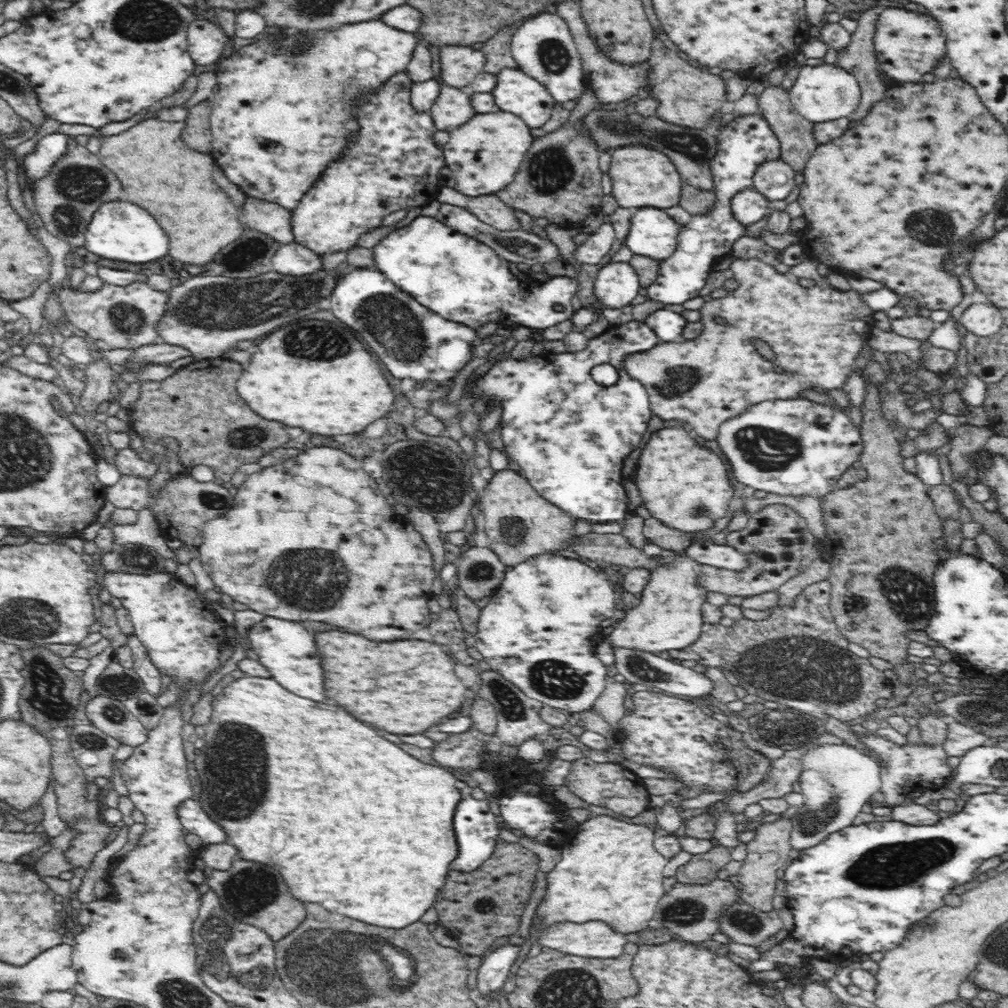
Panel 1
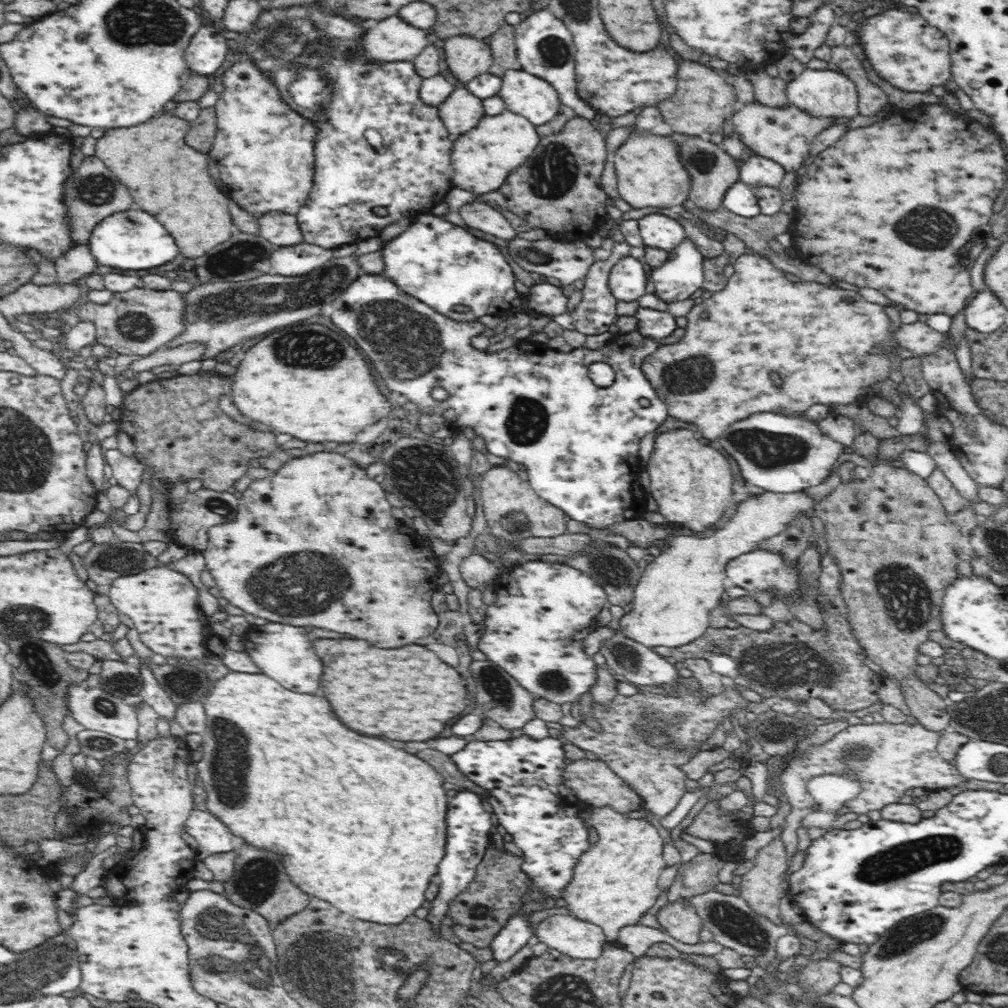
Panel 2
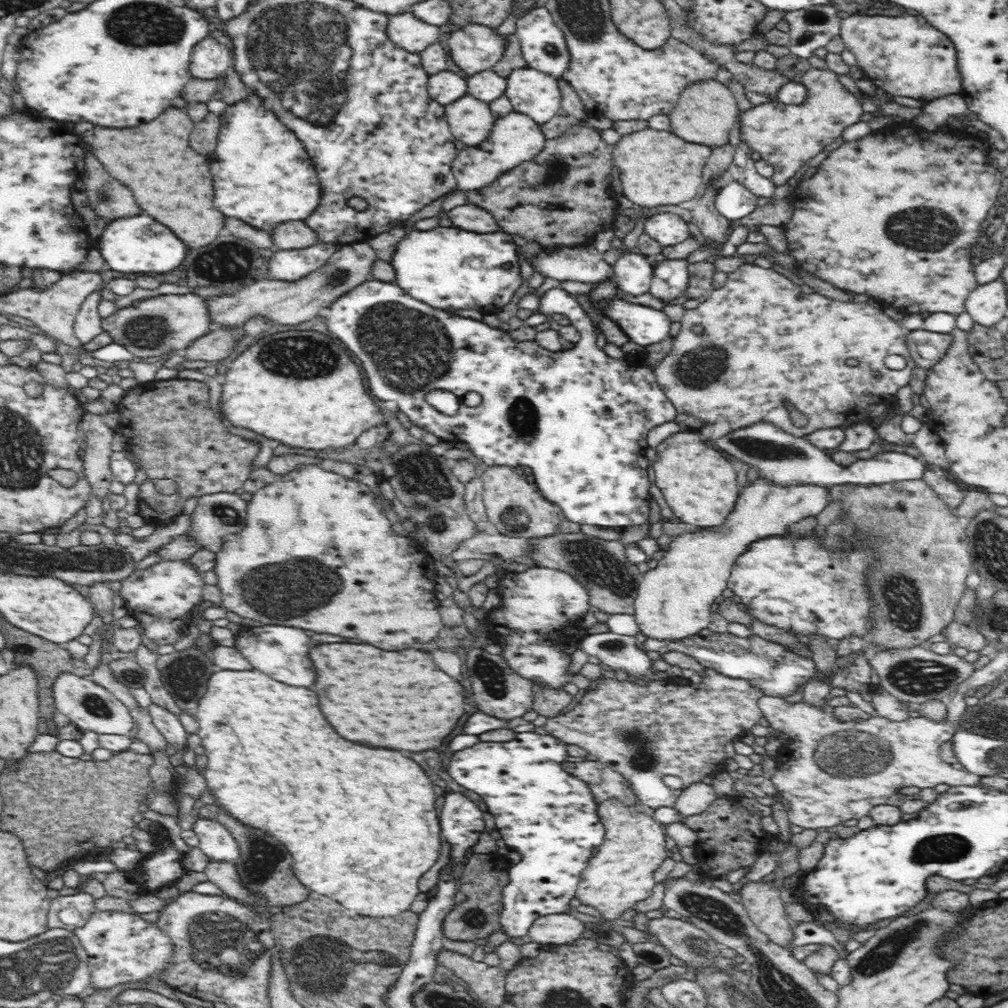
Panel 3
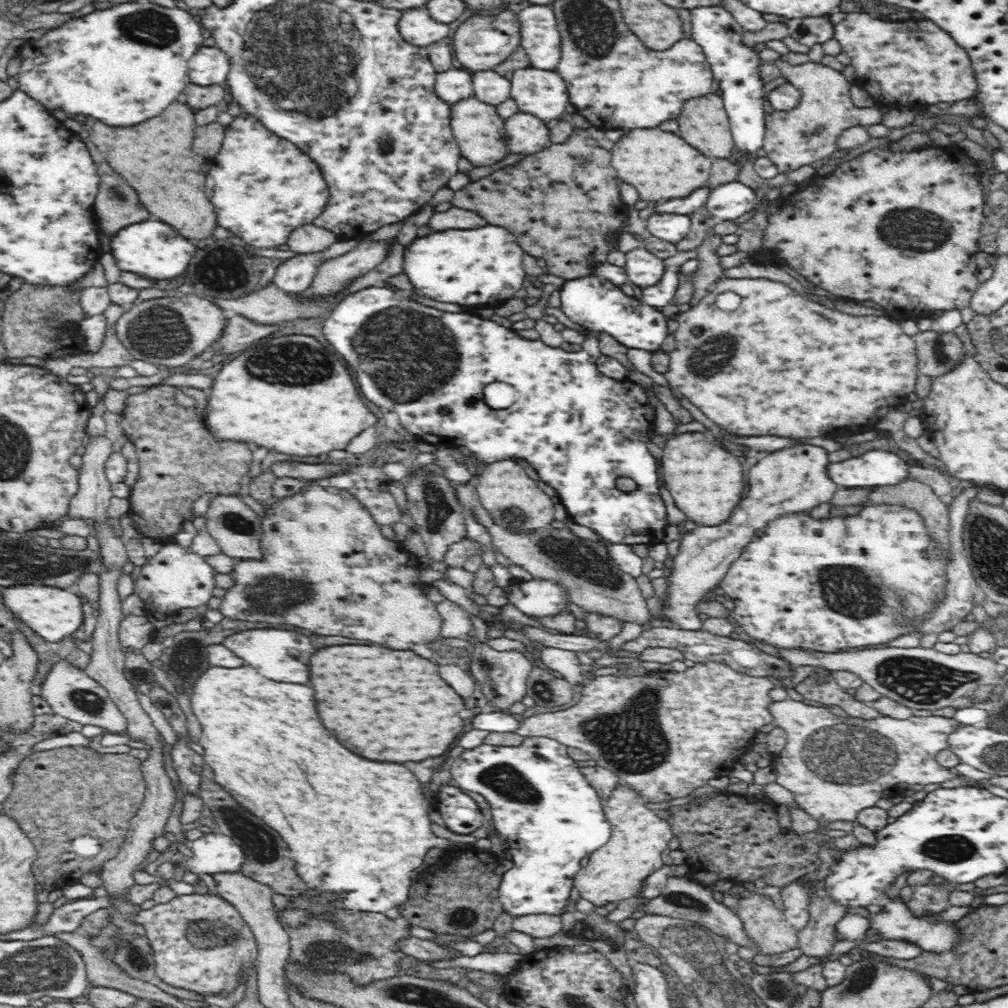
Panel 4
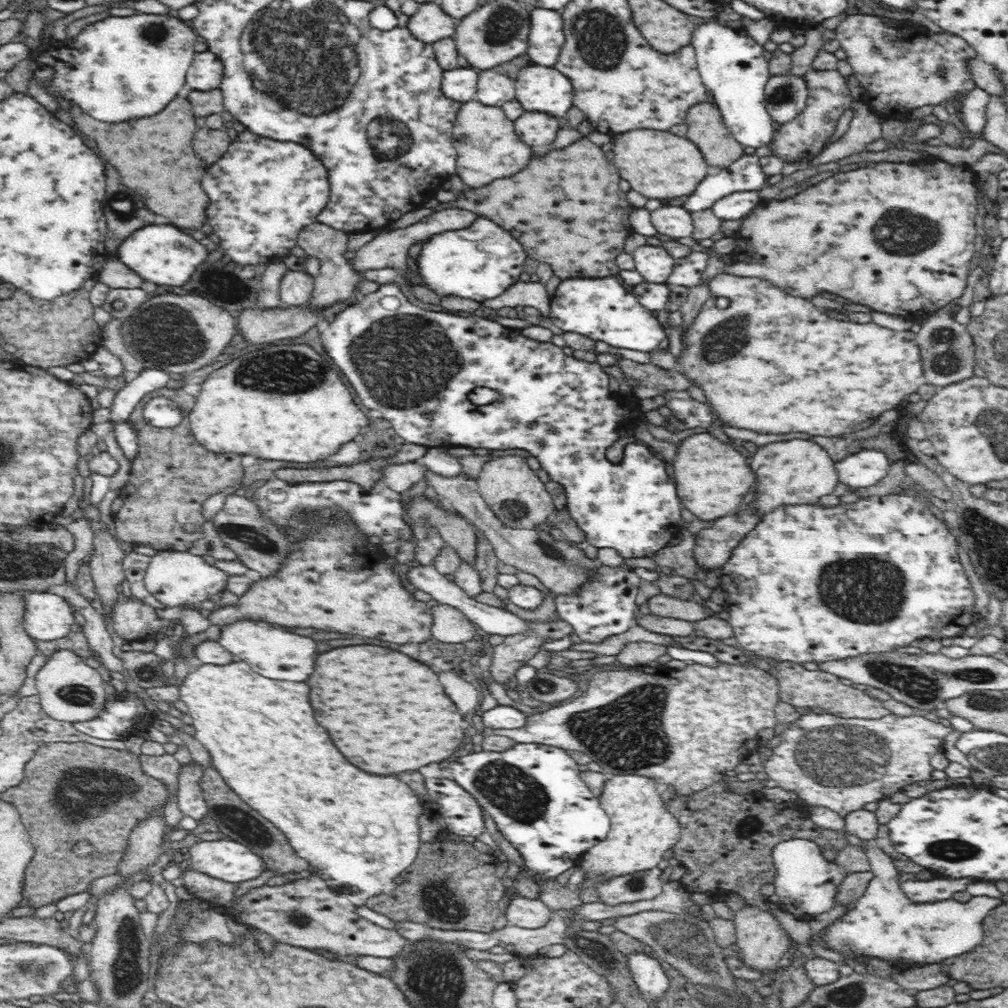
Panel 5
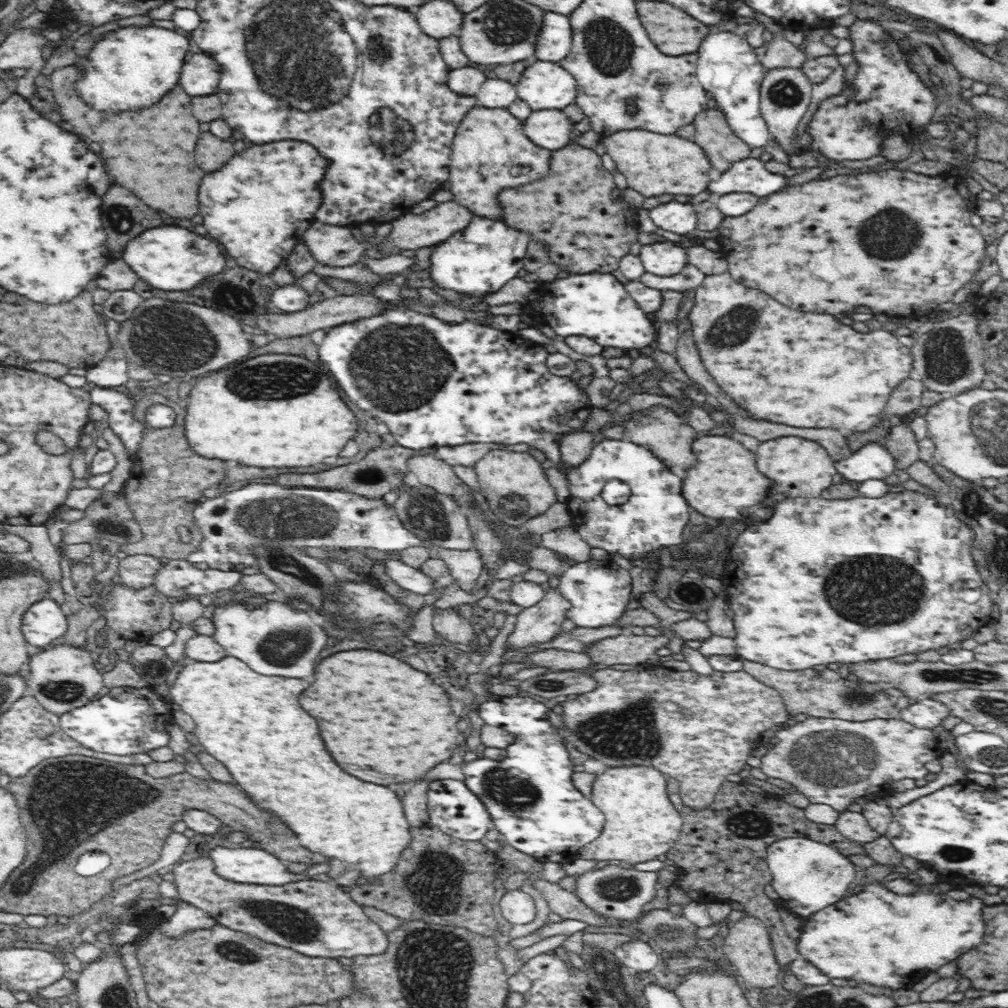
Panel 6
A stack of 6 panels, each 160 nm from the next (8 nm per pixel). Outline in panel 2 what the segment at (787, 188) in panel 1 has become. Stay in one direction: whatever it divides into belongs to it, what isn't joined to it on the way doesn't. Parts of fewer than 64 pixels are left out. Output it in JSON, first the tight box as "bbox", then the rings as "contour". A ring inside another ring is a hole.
{"bbox":[739,154,786,188],"contour":[[[755,154],[740,164],[739,180],[751,187],[778,188],[786,173],[782,165]]]}

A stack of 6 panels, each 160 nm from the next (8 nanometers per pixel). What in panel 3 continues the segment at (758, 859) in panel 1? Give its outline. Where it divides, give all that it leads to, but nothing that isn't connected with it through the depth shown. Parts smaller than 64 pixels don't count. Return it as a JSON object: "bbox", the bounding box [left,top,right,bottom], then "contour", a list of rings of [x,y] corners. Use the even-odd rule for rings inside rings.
{"bbox":[740,877,794,949],"contour":[[[772,877],[763,878],[761,881],[748,881],[744,883],[740,890],[740,900],[746,907],[747,914],[752,922],[757,927],[759,933],[770,938],[770,941],[776,945],[782,946],[784,949],[790,949],[788,944],[794,938],[793,930],[790,929],[790,924],[786,920],[785,905],[780,897],[780,890],[776,887]]]}

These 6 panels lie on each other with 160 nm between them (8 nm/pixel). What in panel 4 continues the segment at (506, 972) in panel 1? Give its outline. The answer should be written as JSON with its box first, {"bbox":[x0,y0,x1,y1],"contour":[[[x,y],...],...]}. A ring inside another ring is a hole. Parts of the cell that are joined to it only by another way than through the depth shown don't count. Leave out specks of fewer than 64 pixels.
{"bbox":[450,737,611,917],"contour":[[[528,737],[523,738],[524,742],[520,746],[492,746],[489,744],[481,744],[472,748],[472,750],[464,750],[456,760],[452,760],[450,764],[450,773],[452,779],[456,780],[458,788],[470,790],[470,792],[478,792],[484,798],[488,798],[488,804],[492,808],[492,816],[494,816],[494,826],[496,832],[502,840],[502,844],[506,846],[506,852],[512,855],[513,867],[501,876],[499,885],[499,899],[502,902],[504,912],[512,915],[512,917],[520,917],[530,914],[550,914],[554,916],[562,916],[570,898],[570,892],[574,886],[574,879],[577,872],[581,869],[580,860],[588,857],[592,852],[598,850],[611,838],[611,824],[606,819],[603,810],[603,800],[597,796],[594,788],[587,782],[582,775],[581,769],[566,751],[567,746],[558,741],[552,741],[546,737]]]}

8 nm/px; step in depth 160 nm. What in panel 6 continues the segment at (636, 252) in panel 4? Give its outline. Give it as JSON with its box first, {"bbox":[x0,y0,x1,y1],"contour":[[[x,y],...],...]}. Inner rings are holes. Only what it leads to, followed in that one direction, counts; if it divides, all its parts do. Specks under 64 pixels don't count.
{"bbox":[639,240,688,276],"contour":[[[668,240],[642,245],[639,257],[646,271],[658,276],[672,276],[688,265],[687,254],[688,249]]]}

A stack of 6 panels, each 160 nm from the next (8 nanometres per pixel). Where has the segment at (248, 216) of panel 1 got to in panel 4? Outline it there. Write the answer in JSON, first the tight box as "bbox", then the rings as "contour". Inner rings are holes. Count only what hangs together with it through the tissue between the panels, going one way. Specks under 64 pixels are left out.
{"bbox":[286,223,338,254],"contour":[[[308,223],[293,230],[286,244],[288,244],[289,250],[297,254],[322,253],[336,241],[338,241],[338,236],[333,232]]]}

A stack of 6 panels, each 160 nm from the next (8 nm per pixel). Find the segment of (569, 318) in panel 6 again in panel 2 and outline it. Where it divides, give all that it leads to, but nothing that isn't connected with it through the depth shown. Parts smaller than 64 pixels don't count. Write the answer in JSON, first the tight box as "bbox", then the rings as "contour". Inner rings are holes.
{"bbox":[636,308,676,341],"contour":[[[639,308],[636,312],[638,318],[638,333],[645,338],[655,341],[670,336],[676,329],[676,320],[672,314],[650,310],[650,308]]]}

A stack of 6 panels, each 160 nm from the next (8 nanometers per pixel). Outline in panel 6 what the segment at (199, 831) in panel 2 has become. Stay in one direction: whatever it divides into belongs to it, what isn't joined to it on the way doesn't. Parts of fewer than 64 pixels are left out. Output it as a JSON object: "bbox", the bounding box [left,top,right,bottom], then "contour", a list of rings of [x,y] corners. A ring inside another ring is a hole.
{"bbox":[208,846,306,886],"contour":[[[216,846],[208,857],[217,863],[217,873],[222,878],[243,885],[282,886],[306,879],[300,873],[288,871],[285,862],[259,848]]]}

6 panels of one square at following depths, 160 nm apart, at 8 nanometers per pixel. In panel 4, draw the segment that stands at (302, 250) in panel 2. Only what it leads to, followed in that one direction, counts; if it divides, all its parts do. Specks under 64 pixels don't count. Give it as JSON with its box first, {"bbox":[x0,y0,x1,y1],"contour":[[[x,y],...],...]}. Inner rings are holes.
{"bbox":[272,239,360,297],"contour":[[[360,239],[338,240],[322,253],[302,253],[284,259],[275,270],[272,281],[288,295],[297,297],[300,292],[308,288],[323,260],[346,254],[359,242]]]}

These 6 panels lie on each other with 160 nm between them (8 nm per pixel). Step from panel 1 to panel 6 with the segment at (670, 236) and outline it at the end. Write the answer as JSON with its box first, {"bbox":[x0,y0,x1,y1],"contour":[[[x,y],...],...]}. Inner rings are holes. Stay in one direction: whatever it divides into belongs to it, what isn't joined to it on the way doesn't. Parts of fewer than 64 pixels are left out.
{"bbox":[649,201,697,235],"contour":[[[670,201],[649,210],[650,218],[662,230],[687,235],[697,228],[697,214],[692,204]]]}

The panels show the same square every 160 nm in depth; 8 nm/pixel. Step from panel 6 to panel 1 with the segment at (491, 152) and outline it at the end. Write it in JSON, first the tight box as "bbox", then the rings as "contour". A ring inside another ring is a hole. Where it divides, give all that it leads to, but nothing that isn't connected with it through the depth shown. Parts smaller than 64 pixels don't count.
{"bbox":[429,84,477,133],"contour":[[[444,84],[440,87],[439,93],[429,110],[438,130],[446,130],[451,133],[477,113],[472,105],[468,90]]]}

